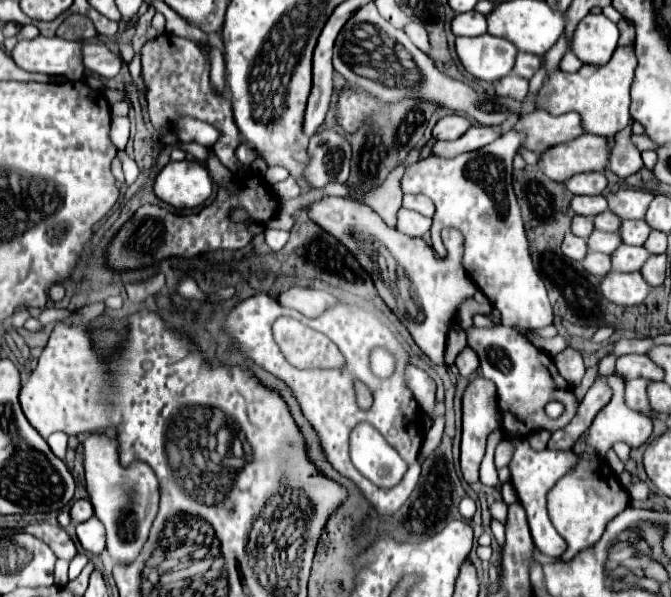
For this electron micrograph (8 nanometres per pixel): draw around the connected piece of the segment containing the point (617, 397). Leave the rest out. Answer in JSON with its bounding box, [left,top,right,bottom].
[587,374,653,456]

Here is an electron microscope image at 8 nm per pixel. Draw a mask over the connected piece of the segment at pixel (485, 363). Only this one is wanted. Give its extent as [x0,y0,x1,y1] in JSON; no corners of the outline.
[467,324,579,438]

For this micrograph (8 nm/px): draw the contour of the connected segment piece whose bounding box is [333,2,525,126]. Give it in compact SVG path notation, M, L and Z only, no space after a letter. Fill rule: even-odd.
M373 2L355 12L339 32L335 42L333 66L351 86L357 86L377 98L383 98L387 102L395 102L407 96L431 100L451 110L461 110L483 126L499 126L509 118L521 116L525 104L513 98L499 98L487 92L477 92L471 86L439 72L433 60L425 52L421 52L415 44L411 44L411 40L403 30L395 30L379 16ZM413 56L415 56L415 68L413 68Z

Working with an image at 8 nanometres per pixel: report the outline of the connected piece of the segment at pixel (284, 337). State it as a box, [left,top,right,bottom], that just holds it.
[273,318,343,368]

